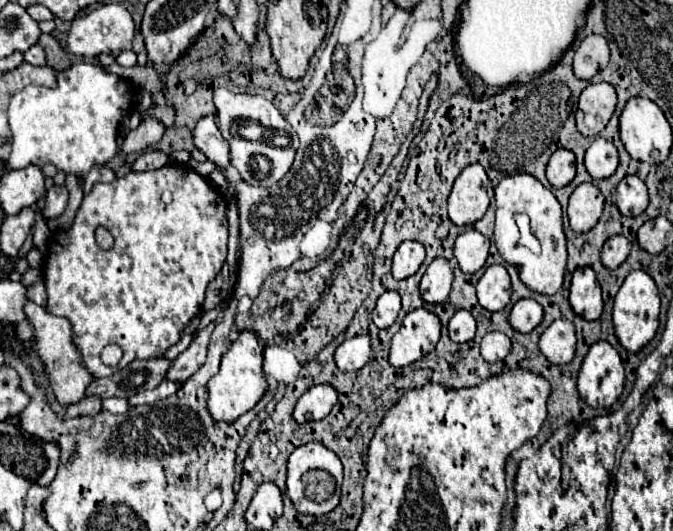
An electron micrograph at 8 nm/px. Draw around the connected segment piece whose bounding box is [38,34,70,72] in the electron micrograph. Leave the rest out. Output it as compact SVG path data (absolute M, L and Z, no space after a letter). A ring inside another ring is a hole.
M42 34L42 36L38 38L38 44L40 44L40 46L44 48L44 52L46 52L46 62L48 62L48 66L52 66L56 72L66 70L66 68L70 66L68 54L62 50L62 46L60 46L50 34Z

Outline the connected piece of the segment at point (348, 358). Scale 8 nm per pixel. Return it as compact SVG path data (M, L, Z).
M356 336L350 340L344 340L336 350L336 364L344 372L360 370L372 356L370 348L370 336Z

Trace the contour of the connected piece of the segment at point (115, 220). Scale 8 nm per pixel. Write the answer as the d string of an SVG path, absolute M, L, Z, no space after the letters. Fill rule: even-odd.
M168 164L168 166L162 166L160 170L146 170L146 172L128 172L126 176L122 178L116 178L114 182L108 182L108 184L94 184L90 194L84 196L82 200L82 206L78 208L76 212L76 218L72 222L72 226L62 232L62 230L56 230L50 240L48 240L48 252L46 252L46 258L44 258L44 264L42 264L42 276L44 276L44 282L46 282L46 296L48 296L48 302L46 302L46 308L50 314L54 316L62 316L62 318L68 318L70 324L72 324L72 344L76 346L76 350L80 352L80 360L82 360L82 366L94 376L94 378L102 378L102 376L110 376L114 374L114 370L120 370L124 366L128 366L132 360L150 360L150 358L158 358L162 356L170 346L174 346L178 340L180 340L180 334L182 330L190 324L190 320L194 316L198 316L202 312L202 302L204 302L204 292L206 292L206 286L216 278L216 274L220 272L224 260L226 260L226 242L228 242L228 222L226 222L226 198L214 190L210 186L210 182L196 174L192 168L188 166L182 166L182 164ZM98 226L104 226L112 232L116 244L114 248L110 250L100 250L98 244L94 244L94 230ZM108 344L118 344L124 352L120 364L116 368L108 368L100 362L100 352L104 346Z

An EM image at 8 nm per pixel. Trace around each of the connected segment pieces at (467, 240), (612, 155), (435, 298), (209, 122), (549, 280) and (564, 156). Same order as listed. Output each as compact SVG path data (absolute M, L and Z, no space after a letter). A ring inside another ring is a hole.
M476 230L462 232L454 244L454 256L462 272L466 274L478 272L488 258L488 248L490 248L490 240L484 234Z
M596 138L586 150L584 166L594 180L604 180L612 176L618 168L618 152L614 144L604 138Z
M436 258L428 270L424 272L420 280L420 296L428 304L442 304L448 300L450 286L452 286L454 274L450 268L450 262L446 258Z
M204 116L204 118L200 118L196 122L196 126L192 130L192 142L216 166L222 166L222 168L230 166L228 144L226 144L226 140L220 134L214 116Z
M516 174L506 176L496 186L496 228L494 228L494 242L500 256L518 270L520 280L538 294L556 294L562 288L564 270L566 270L566 236L562 228L562 210L556 196L544 188L534 176L530 174ZM516 212L526 212L530 216L530 230L542 244L542 252L538 256L530 254L526 248L514 246L512 250L512 216Z
M556 150L546 166L546 178L554 188L562 188L572 182L576 174L574 154L570 150Z

